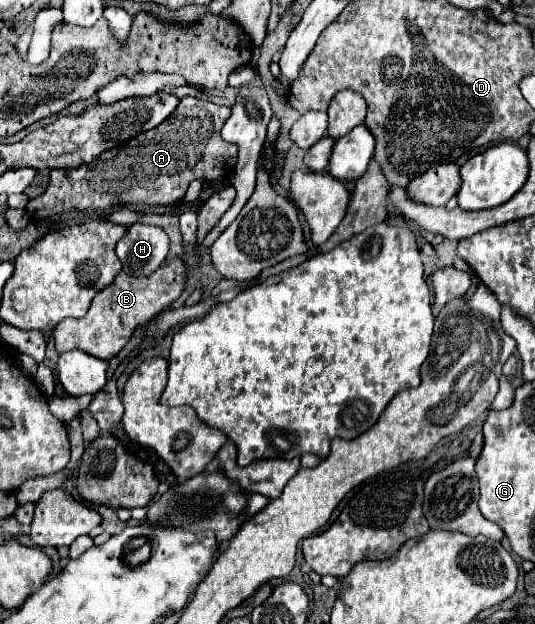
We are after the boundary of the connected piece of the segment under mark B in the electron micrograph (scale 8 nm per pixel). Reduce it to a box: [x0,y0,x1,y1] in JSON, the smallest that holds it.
[53,259,185,361]

